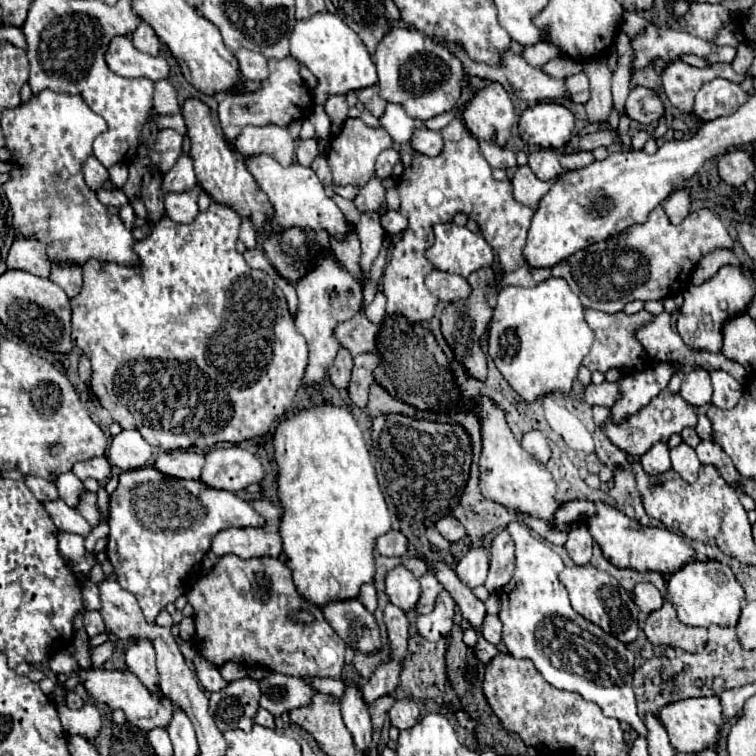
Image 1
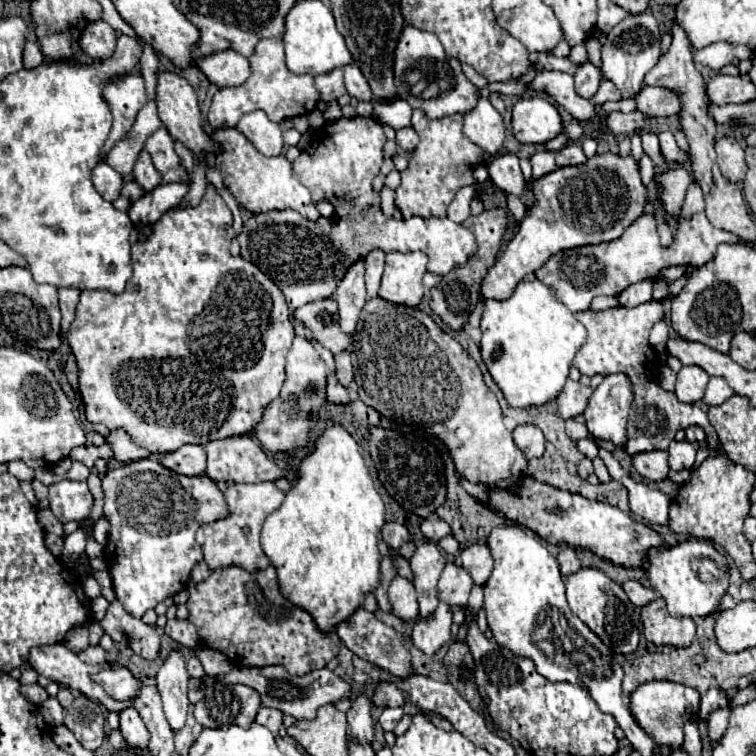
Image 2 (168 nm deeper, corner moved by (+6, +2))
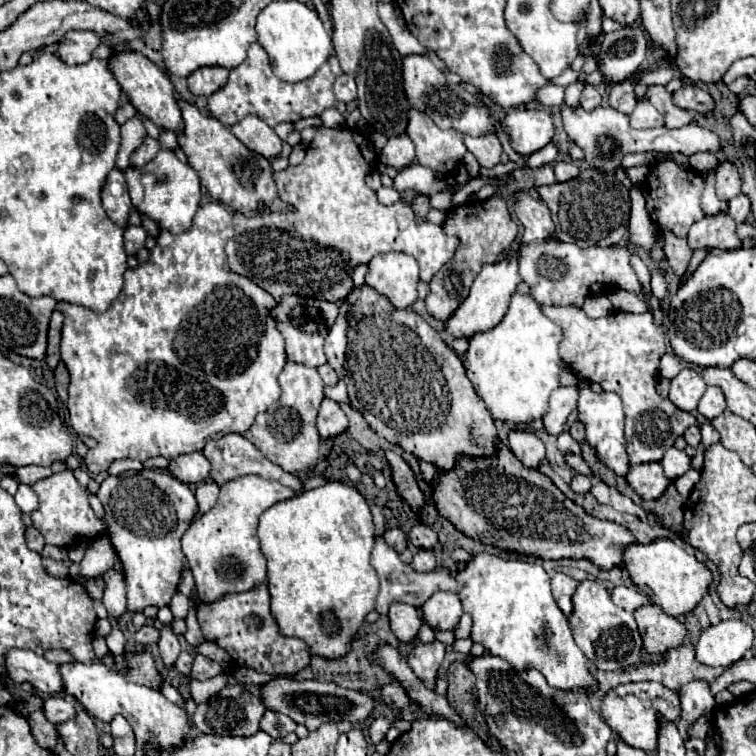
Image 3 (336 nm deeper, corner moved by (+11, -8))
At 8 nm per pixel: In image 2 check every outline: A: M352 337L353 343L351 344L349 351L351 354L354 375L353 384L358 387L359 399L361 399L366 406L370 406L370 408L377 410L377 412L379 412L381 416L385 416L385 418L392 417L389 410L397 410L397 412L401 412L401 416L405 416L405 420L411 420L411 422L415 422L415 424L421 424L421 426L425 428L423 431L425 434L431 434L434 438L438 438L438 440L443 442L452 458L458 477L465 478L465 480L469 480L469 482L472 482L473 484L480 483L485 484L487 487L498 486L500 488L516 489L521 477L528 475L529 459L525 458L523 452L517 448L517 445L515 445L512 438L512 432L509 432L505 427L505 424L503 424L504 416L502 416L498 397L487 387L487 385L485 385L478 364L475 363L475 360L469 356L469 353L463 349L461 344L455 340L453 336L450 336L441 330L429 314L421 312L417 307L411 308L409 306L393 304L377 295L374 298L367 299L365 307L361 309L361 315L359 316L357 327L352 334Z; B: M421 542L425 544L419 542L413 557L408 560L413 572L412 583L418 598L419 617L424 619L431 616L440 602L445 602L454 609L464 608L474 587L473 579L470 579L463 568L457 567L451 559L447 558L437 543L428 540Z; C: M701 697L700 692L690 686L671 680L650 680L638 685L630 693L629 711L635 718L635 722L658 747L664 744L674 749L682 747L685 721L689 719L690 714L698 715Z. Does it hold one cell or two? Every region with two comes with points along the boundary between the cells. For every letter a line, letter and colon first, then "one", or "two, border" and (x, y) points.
A: one
B: two, border (449, 559), (442, 568), (436, 584), (436, 597), (440, 601)
C: one

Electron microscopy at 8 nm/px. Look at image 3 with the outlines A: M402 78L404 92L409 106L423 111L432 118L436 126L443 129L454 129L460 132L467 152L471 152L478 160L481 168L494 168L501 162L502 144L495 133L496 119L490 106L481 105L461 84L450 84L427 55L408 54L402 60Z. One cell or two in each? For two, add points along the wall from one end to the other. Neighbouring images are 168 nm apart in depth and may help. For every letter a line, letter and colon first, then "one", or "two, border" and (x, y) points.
A: two, border (494, 131), (487, 131), (479, 135), (470, 135), (468, 133), (463, 135)

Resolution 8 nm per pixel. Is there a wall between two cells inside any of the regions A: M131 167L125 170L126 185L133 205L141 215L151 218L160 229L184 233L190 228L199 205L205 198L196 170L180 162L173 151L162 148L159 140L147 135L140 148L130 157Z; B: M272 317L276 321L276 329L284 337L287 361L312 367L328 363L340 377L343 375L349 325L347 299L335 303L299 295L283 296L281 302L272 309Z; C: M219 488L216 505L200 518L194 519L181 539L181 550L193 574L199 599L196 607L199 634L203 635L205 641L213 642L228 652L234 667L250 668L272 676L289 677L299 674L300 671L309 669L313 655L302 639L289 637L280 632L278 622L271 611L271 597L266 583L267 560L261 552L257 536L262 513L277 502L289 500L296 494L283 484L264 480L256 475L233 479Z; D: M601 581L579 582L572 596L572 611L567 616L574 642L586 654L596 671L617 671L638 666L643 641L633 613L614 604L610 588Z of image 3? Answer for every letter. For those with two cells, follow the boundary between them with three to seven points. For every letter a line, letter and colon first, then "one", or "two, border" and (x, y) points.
A: two, border (161, 147), (144, 165), (131, 167)
B: two, border (339, 303), (337, 316), (324, 339), (323, 352), (327, 362)
C: two, border (265, 582), (258, 583), (246, 591), (224, 593), (213, 601), (199, 601)
D: one

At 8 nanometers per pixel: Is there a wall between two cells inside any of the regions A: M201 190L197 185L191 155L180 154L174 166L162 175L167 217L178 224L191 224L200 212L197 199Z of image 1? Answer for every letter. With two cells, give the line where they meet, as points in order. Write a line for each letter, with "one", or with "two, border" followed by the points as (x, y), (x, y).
A: two, border (196, 185), (192, 185), (184, 191), (166, 191), (164, 193)

